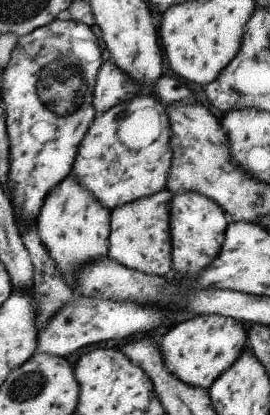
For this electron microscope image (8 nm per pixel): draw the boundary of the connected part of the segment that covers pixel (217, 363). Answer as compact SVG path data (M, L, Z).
M193 315L193 319L171 327L159 339L159 345L161 345L163 361L169 373L173 373L177 379L181 379L187 385L207 391L213 385L213 381L237 361L239 351L245 345L245 331L241 323L231 317L223 317L223 315L195 317Z

